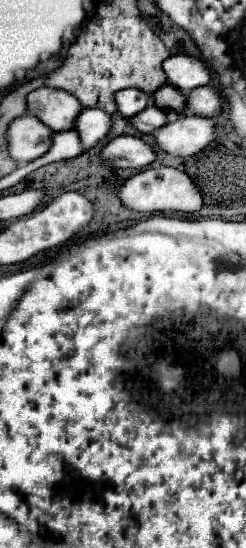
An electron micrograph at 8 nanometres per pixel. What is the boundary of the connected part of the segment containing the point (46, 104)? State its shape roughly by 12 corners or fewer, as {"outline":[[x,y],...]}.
{"outline":[[57,88],[27,96],[29,114],[53,132],[75,124],[79,100]]}

